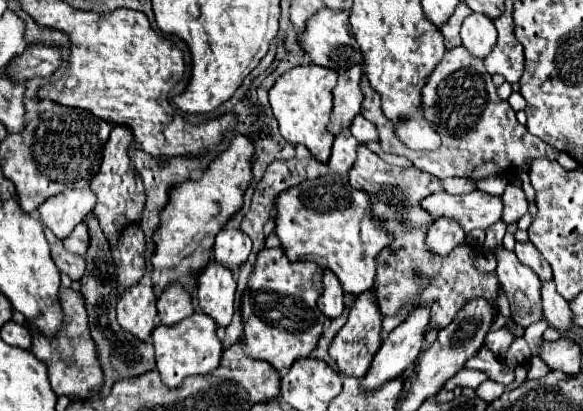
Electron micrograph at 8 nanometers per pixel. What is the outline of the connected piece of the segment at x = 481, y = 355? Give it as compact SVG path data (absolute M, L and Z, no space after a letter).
M483 346L471 360L467 360L465 364L467 368L477 368L477 370L483 370L487 372L489 380L495 380L495 382L501 382L501 384L511 384L515 380L515 374L513 370L505 370L499 362L499 356L495 356L487 346Z

